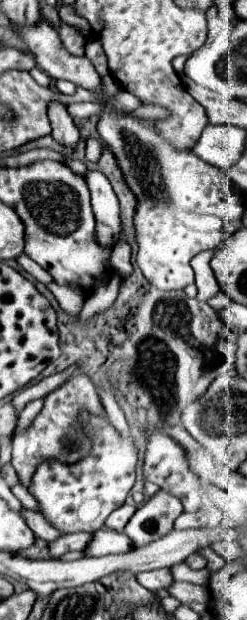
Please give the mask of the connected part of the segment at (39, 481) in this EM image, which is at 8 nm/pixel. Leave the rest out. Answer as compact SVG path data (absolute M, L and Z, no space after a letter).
M81 410L79 422L83 432L87 432L87 436L91 438L89 456L81 458L75 464L65 464L53 458L43 460L37 466L29 486L29 492L39 504L39 512L51 526L55 526L63 534L99 530L105 524L107 516L125 502L129 490L133 488L135 466L139 460L139 450L133 438L121 436L107 416L97 416Z

